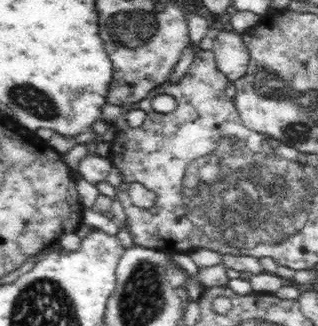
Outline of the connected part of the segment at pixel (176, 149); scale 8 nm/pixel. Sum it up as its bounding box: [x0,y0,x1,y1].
[109,49,250,253]

